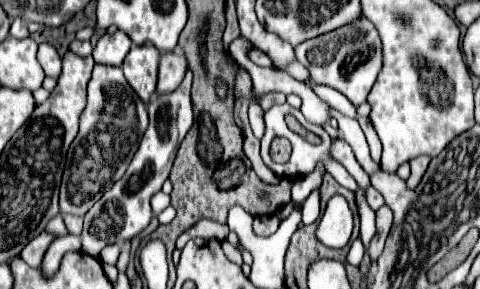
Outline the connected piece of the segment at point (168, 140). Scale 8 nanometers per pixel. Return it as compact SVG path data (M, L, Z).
M186 70L186 78L182 80L180 88L172 94L160 96L150 100L148 114L150 114L150 126L144 132L144 138L140 142L138 152L134 154L134 160L130 162L126 174L102 194L102 198L86 212L84 216L84 230L82 230L82 252L96 256L100 250L108 244L122 244L128 238L138 236L154 218L150 198L162 188L164 180L170 176L170 168L178 150L178 108L184 104L190 104L190 86L192 86L192 70Z

